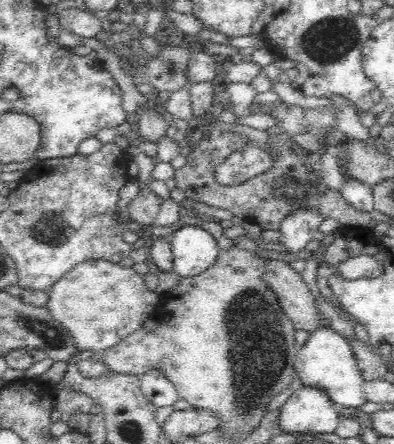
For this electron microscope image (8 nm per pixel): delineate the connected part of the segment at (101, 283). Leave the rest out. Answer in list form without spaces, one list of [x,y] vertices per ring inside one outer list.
[[[89,260],[79,263],[50,287],[45,307],[53,320],[69,332],[79,350],[103,353],[141,331],[143,324],[155,313],[159,300],[160,295],[147,288],[145,278],[133,268],[103,260]]]

